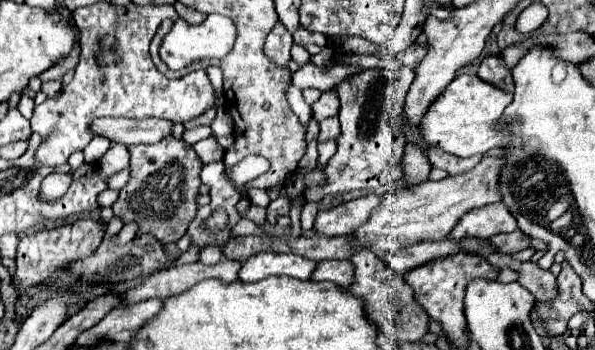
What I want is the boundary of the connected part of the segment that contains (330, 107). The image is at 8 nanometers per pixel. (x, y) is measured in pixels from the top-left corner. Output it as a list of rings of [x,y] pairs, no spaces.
[[[331,89],[331,91],[325,91],[321,93],[321,97],[311,105],[313,109],[313,115],[317,121],[323,121],[327,117],[333,117],[335,113],[339,113],[339,97],[337,97],[337,91]]]

